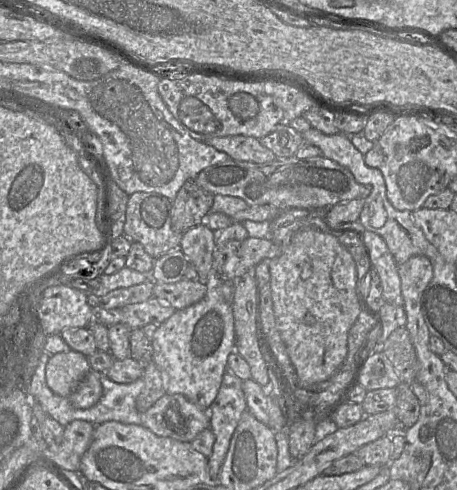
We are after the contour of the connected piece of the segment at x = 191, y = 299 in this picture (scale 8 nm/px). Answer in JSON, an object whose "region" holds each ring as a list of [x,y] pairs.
{"region":[[[181,280],[175,283],[154,282],[153,284],[153,296],[176,310],[185,309],[199,302],[205,297],[206,291],[206,285],[199,280]]]}

